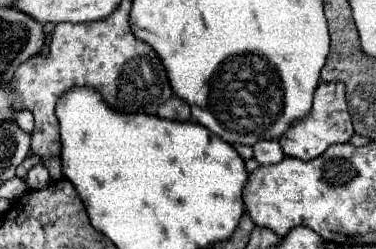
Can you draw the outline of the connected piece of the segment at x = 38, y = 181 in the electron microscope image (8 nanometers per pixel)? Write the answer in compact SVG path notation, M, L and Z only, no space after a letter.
M42 164L34 166L26 176L26 184L28 184L30 190L38 190L38 188L48 186L50 184L50 174L48 174L46 166L42 166Z

